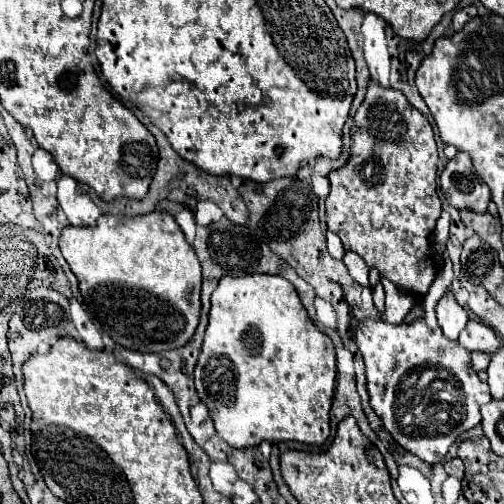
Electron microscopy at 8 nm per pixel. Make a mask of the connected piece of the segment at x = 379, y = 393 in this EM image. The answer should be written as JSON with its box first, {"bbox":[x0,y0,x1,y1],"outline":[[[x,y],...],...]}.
{"bbox":[354,257,492,465],"outline":[[[446,257],[444,269],[436,275],[424,299],[424,307],[422,307],[424,315],[420,319],[414,319],[410,325],[406,323],[392,325],[382,319],[362,319],[354,335],[354,341],[366,365],[366,387],[370,395],[370,407],[380,417],[384,429],[392,435],[392,439],[398,445],[402,445],[408,453],[416,455],[418,459],[430,465],[440,463],[444,459],[444,455],[448,453],[450,445],[458,439],[458,435],[466,433],[468,429],[480,423],[480,405],[492,399],[488,393],[488,385],[480,381],[478,373],[472,369],[470,351],[464,349],[458,341],[450,341],[442,333],[436,321],[434,307],[446,295],[450,285],[452,285],[452,265],[450,265],[450,259]]]}

